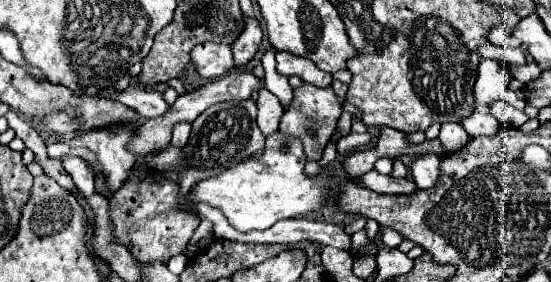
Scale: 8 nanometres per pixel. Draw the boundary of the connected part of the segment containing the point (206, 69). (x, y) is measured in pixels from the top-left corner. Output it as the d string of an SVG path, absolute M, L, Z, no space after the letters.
M197 44L191 50L191 62L195 66L195 72L205 80L215 80L223 74L227 74L233 68L233 54L231 46L225 44Z

